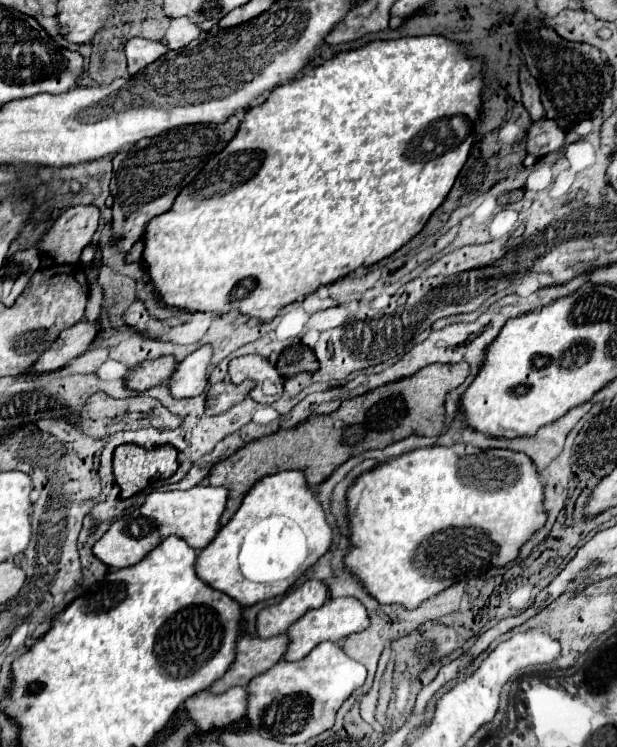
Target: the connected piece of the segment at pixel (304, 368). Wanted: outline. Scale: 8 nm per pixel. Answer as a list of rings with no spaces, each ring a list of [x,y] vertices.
[[[292,344],[290,348],[286,348],[280,354],[280,360],[278,360],[276,368],[278,368],[280,376],[290,378],[290,376],[296,376],[300,372],[316,372],[318,370],[318,360],[308,346]]]

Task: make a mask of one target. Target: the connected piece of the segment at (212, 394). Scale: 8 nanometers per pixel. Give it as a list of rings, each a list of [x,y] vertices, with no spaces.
[[[218,382],[212,384],[206,396],[206,414],[208,416],[216,416],[226,412],[228,408],[240,404],[248,392],[252,390],[254,382],[242,382],[242,384],[232,384],[232,382]]]

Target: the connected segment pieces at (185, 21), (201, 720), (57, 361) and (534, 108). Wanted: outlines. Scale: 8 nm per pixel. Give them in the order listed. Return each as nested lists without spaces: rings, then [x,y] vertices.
[[[174,18],[164,36],[164,42],[168,44],[170,50],[178,50],[178,48],[184,48],[186,44],[198,40],[202,34],[204,32],[190,18]]]
[[[234,686],[224,694],[212,694],[210,690],[204,690],[188,698],[184,706],[200,730],[226,728],[246,716],[248,690],[242,686]]]
[[[88,320],[76,322],[74,326],[70,326],[60,334],[60,338],[52,344],[48,352],[44,352],[38,358],[32,372],[50,372],[50,370],[64,368],[76,356],[88,350],[88,346],[94,342],[98,332],[100,332],[100,326],[96,322],[88,322]]]
[[[526,66],[520,68],[520,88],[522,88],[522,102],[524,102],[524,108],[528,110],[530,118],[534,122],[542,120],[544,118],[544,106],[540,102],[540,86],[532,78],[532,74],[526,70]]]

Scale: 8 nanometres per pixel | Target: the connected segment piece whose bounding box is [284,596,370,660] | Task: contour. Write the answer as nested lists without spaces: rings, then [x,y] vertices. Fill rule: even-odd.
[[[348,596],[348,598],[328,598],[328,602],[318,608],[318,610],[312,610],[308,614],[304,614],[304,618],[300,618],[290,630],[288,630],[288,638],[292,638],[292,646],[288,648],[288,654],[284,656],[286,660],[302,660],[310,654],[310,650],[314,646],[318,646],[320,642],[324,640],[332,640],[332,642],[342,642],[344,638],[348,638],[350,634],[356,634],[356,632],[362,632],[370,626],[370,616],[368,616],[368,610],[366,606],[354,598],[354,596]]]

